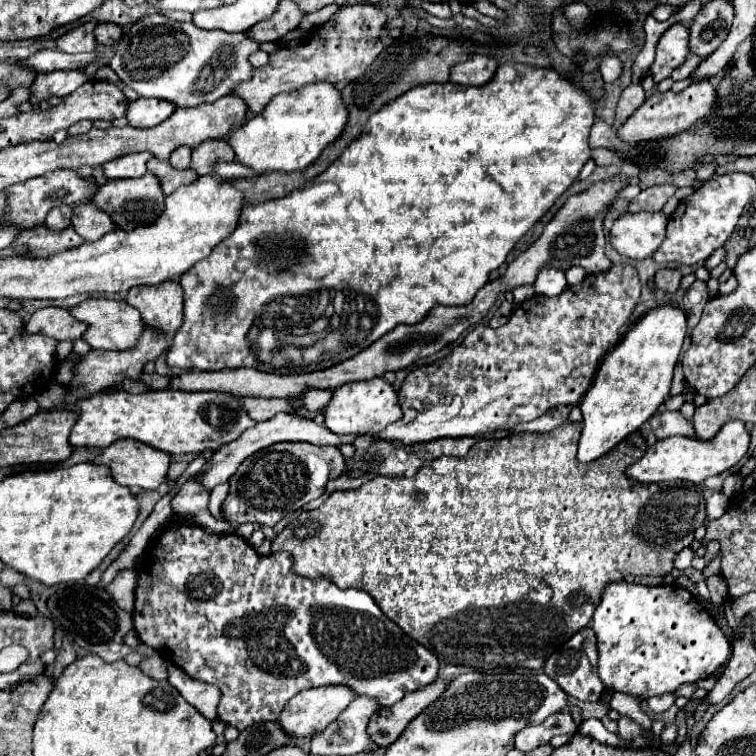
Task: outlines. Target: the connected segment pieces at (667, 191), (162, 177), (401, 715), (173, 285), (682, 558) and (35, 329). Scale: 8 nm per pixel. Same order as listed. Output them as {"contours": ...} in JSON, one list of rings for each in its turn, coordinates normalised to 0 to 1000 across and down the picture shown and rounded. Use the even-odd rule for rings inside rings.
{"contours":[[[[861,246],[856,251],[851,251],[840,265],[832,267],[829,278],[832,280],[872,280],[877,275],[877,270],[893,257],[893,246]]],[[[200,209],[194,214],[194,222],[210,235],[218,259],[229,257],[242,243],[253,243],[261,235],[258,225],[253,225],[253,222],[247,222],[247,225],[231,225],[224,214],[210,212],[210,209]]],[[[578,897],[570,907],[557,910],[552,915],[541,915],[533,926],[528,926],[517,937],[499,939],[488,952],[488,974],[504,989],[517,987],[528,976],[528,971],[538,963],[538,958],[565,934],[570,934],[570,929],[575,929],[575,923],[581,923],[589,910],[591,902]]],[[[234,370],[216,373],[216,378],[184,378],[171,384],[168,402],[187,413],[192,431],[210,434],[224,444],[242,429],[242,384]]],[[[909,725],[909,728],[901,728],[896,735],[893,735],[893,751],[896,754],[909,754],[914,749],[914,741],[919,738],[919,728],[917,725]]],[[[86,407],[49,410],[36,426],[33,437],[41,442],[57,442],[73,450],[102,450],[115,437],[115,429],[99,423]]]]}

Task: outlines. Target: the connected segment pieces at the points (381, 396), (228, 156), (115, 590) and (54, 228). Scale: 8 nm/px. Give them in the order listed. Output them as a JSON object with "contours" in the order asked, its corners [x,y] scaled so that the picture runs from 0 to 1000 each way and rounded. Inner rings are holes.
{"contours":[[[[509,500],[462,505],[440,516],[440,526],[430,540],[430,563],[443,574],[499,574],[512,561],[528,556],[533,550],[525,519]]],[[[274,185],[266,188],[261,196],[255,196],[255,209],[266,209],[266,220],[261,220],[261,228],[266,230],[266,225],[274,222],[274,230],[279,228],[279,217],[292,214],[292,212],[311,212],[311,204],[303,193],[303,188],[295,185]]],[[[163,754],[149,765],[147,772],[139,775],[139,780],[155,796],[157,804],[173,810],[179,802],[179,775],[181,775],[179,754]]],[[[97,272],[70,275],[60,288],[60,302],[67,307],[83,307],[86,302],[94,299],[94,283],[97,283]]]]}

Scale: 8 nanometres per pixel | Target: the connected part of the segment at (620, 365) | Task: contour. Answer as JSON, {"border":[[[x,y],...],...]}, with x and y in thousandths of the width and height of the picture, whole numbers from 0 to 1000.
{"border":[[[872,405],[856,413],[816,455],[790,489],[784,511],[771,524],[766,540],[771,548],[771,569],[766,579],[763,608],[779,614],[800,603],[824,579],[843,571],[869,540],[880,532],[888,516],[890,487],[898,476],[909,423],[903,410],[893,405]]]}

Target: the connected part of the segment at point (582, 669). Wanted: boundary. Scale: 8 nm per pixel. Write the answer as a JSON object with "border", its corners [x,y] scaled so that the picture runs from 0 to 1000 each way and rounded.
{"border":[[[771,831],[771,833],[766,833],[766,839],[755,841],[734,865],[726,868],[718,886],[753,921],[758,921],[763,926],[774,926],[774,929],[790,929],[795,923],[795,915],[800,907],[790,894],[790,847],[787,847],[784,831]]]}

